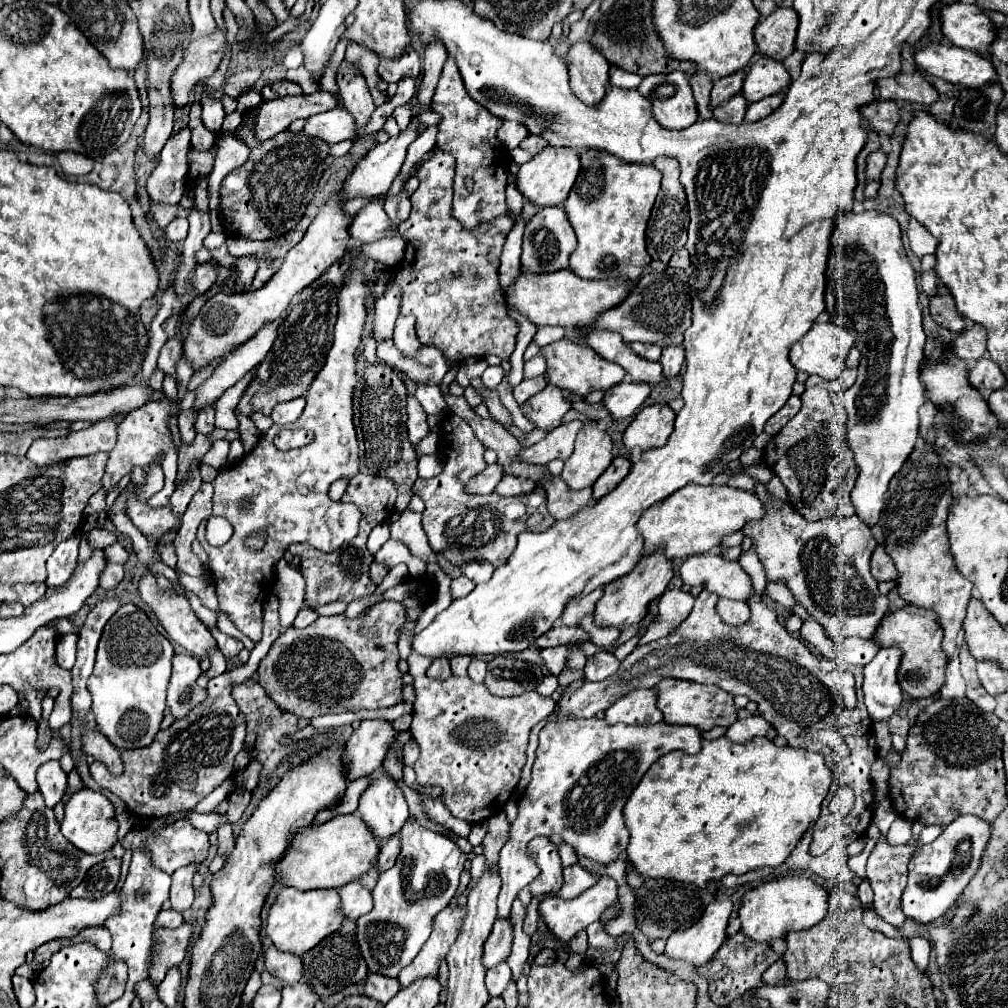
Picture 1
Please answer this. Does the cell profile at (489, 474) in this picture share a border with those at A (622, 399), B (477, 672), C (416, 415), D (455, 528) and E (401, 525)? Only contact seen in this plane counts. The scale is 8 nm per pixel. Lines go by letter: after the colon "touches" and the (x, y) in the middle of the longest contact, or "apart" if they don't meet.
A: apart
B: apart
C: apart
D: touches (474, 493)
E: apart

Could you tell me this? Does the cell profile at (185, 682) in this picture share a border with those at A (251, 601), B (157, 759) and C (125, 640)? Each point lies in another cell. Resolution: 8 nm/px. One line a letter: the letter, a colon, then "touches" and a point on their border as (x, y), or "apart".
A: apart
B: touches (196, 705)
C: touches (169, 677)

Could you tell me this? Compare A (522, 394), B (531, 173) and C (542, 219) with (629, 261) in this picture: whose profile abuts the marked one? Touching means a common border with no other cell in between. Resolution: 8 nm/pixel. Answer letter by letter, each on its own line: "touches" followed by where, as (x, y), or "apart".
A: apart
B: touches (576, 177)
C: touches (574, 234)

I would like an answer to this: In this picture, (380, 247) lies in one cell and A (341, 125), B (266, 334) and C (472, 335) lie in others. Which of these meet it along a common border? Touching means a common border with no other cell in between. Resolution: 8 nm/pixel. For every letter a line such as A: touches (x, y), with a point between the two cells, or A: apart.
A: apart
B: apart
C: touches (403, 252)

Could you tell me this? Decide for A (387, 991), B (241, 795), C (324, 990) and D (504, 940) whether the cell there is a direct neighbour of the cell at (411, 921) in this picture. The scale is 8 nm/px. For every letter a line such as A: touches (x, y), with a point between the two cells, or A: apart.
A: touches (383, 974)
B: apart
C: touches (359, 947)
D: apart

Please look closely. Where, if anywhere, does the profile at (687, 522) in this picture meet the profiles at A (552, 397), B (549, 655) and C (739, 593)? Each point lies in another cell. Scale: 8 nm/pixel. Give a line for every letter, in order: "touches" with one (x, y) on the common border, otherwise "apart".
A: apart
B: apart
C: touches (697, 554)

